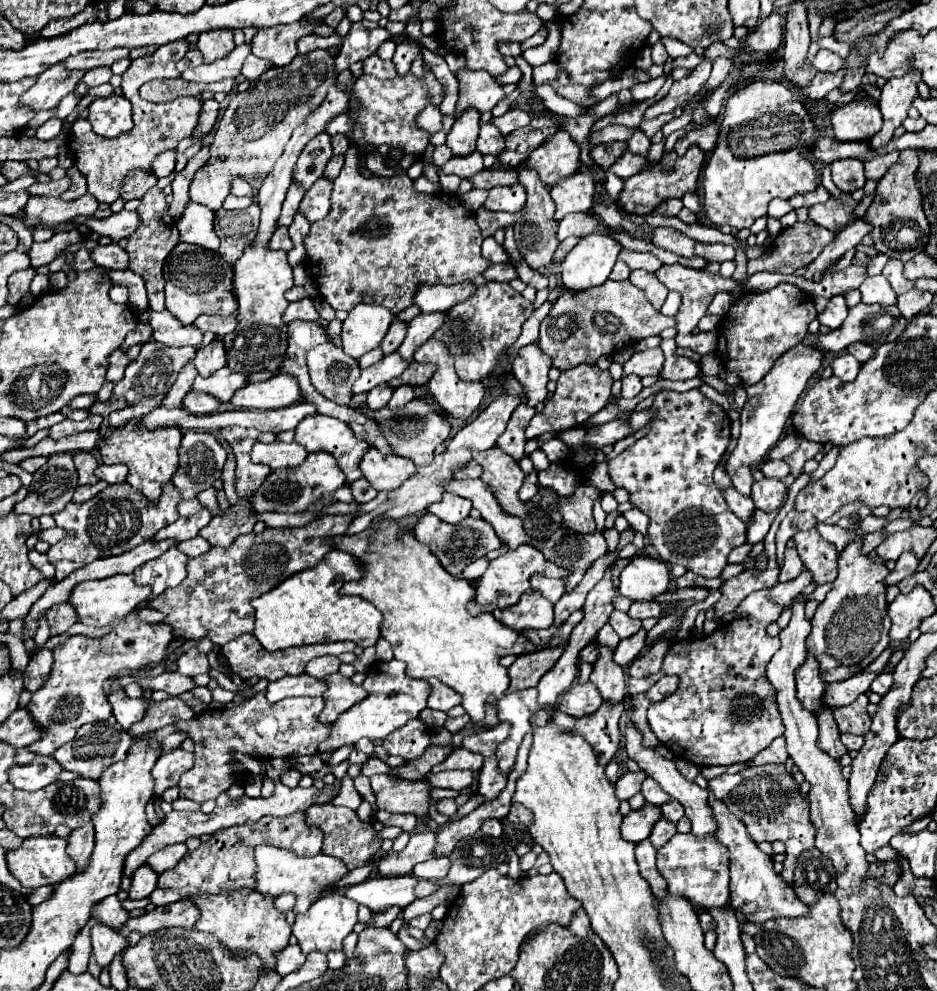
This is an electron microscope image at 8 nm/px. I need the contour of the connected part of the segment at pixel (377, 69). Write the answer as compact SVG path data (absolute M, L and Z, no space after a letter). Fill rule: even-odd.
M378 53L370 55L370 57L364 61L364 73L376 75L376 77L380 77L380 79L394 79L394 77L396 77L394 63L380 59Z

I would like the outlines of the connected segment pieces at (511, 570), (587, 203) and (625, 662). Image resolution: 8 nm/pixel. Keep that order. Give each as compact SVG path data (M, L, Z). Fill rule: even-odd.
M520 545L518 549L510 549L504 555L496 557L494 561L490 561L488 569L484 571L484 575L478 577L478 581L476 581L476 601L480 605L494 603L494 605L498 605L498 609L512 607L512 605L516 605L520 601L522 593L526 593L530 589L530 575L532 573L542 573L546 577L560 577L560 579L564 575L568 575L562 567L554 565L552 561L546 561L536 547Z
M576 173L556 187L550 187L550 195L556 203L556 221L562 221L564 215L576 211L590 211L592 209L592 195L594 195L594 179L586 173Z
M640 629L638 633L634 633L632 637L628 639L622 639L614 651L614 661L620 665L620 667L628 667L638 655L640 651L646 647L646 631Z

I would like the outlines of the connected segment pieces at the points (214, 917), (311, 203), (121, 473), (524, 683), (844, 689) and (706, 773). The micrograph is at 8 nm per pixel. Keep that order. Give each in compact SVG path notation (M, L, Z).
M250 889L238 891L222 891L218 895L192 895L194 905L200 909L200 919L196 921L194 929L212 933L220 945L224 945L230 953L254 953L262 961L260 975L276 969L276 953L280 953L292 935L286 917L274 909L272 899L264 899L264 895L256 895Z
M320 177L306 193L300 203L300 213L310 221L316 223L330 213L330 193L332 193L332 179Z
M100 463L94 473L96 473L98 479L104 479L104 481L108 481L108 483L124 483L124 481L126 481L126 475L128 475L128 467L124 467L124 465L104 465L104 463Z
M564 645L558 647L544 647L532 653L518 655L518 659L510 665L510 687L508 691L520 691L528 687L536 687L540 677L550 671L550 667L560 659L564 653Z
M886 665L882 671L868 673L862 671L860 675L852 675L852 679L844 679L844 683L830 683L824 695L824 705L828 707L840 707L846 703L852 703L858 695L866 693L870 689L870 683L880 675L880 673L890 673L894 667Z
M742 763L732 765L732 767L702 767L702 777L712 779L712 777L720 777L722 773L738 773L742 769L746 769Z

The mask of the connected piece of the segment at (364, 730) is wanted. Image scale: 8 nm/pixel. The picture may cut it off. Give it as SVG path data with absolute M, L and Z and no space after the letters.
M392 659L388 663L376 661L370 665L366 681L362 687L368 692L368 697L348 711L344 711L332 725L330 725L330 735L324 739L318 747L318 755L332 755L336 749L342 745L354 745L360 737L368 739L384 739L388 733L394 729L402 727L408 719L414 719L420 715L420 711L426 707L426 699L430 695L430 685L420 679L412 679L404 673L404 663Z

